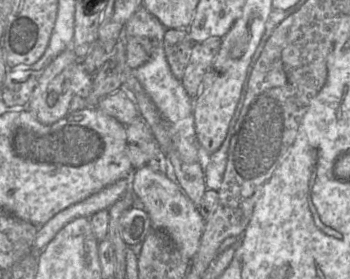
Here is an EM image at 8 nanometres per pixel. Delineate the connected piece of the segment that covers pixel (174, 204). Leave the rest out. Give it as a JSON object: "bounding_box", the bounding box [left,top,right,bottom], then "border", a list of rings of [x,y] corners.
{"bounding_box":[130,166,205,261],"border":[[[148,166],[134,169],[130,178],[130,186],[136,202],[147,212],[152,229],[167,233],[181,255],[191,261],[198,251],[205,226],[198,207],[186,196],[174,179],[155,173]]]}

